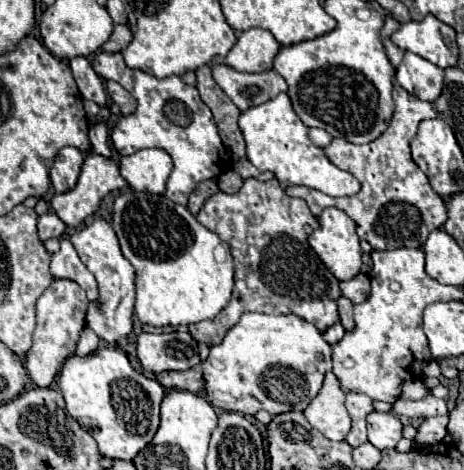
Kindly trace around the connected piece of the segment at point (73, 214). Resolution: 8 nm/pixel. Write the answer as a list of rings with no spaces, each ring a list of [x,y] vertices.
[[[90,154],[86,160],[84,160],[84,166],[82,166],[82,172],[80,172],[80,178],[78,178],[78,184],[76,188],[72,188],[70,192],[64,192],[64,194],[56,194],[52,200],[50,200],[50,208],[54,210],[54,214],[68,226],[68,228],[78,228],[86,218],[94,216],[94,212],[100,208],[100,200],[110,192],[110,190],[122,190],[126,184],[126,180],[120,176],[120,168],[114,164],[114,160],[106,160],[98,154]]]

